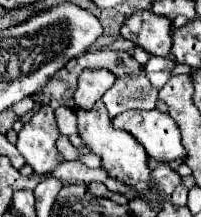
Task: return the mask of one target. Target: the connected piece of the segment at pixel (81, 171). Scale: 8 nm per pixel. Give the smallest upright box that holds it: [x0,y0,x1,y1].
[53,162,109,184]

